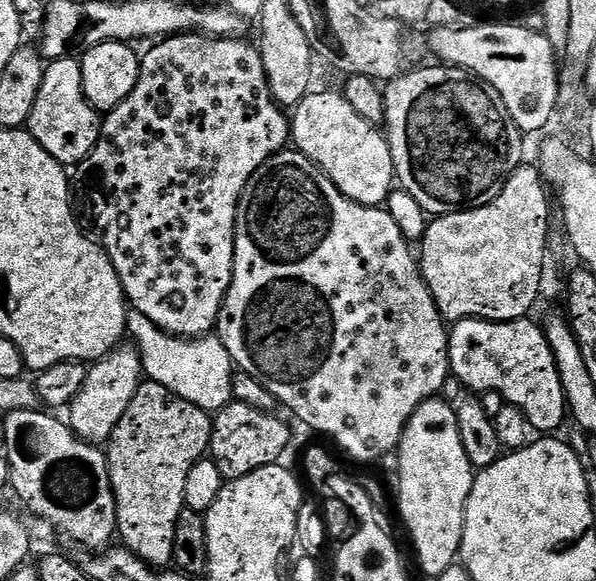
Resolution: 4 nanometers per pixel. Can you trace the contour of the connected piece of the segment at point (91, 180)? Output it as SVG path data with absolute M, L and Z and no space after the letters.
M173 34L171 38L149 45L152 47L146 52L143 51L140 59L140 75L138 84L134 84L134 92L130 92L130 96L126 96L122 104L103 115L100 138L96 141L95 148L74 170L75 201L84 205L84 210L88 213L88 222L96 229L95 237L110 256L129 307L135 313L146 316L146 320L153 322L160 330L174 334L177 338L202 338L216 330L220 309L234 276L236 209L240 197L250 176L254 176L254 172L258 172L258 168L262 168L262 164L266 164L270 156L285 149L290 142L290 118L270 92L266 68L262 68L259 49L253 43L251 46L244 41L240 38L214 38L206 34Z

